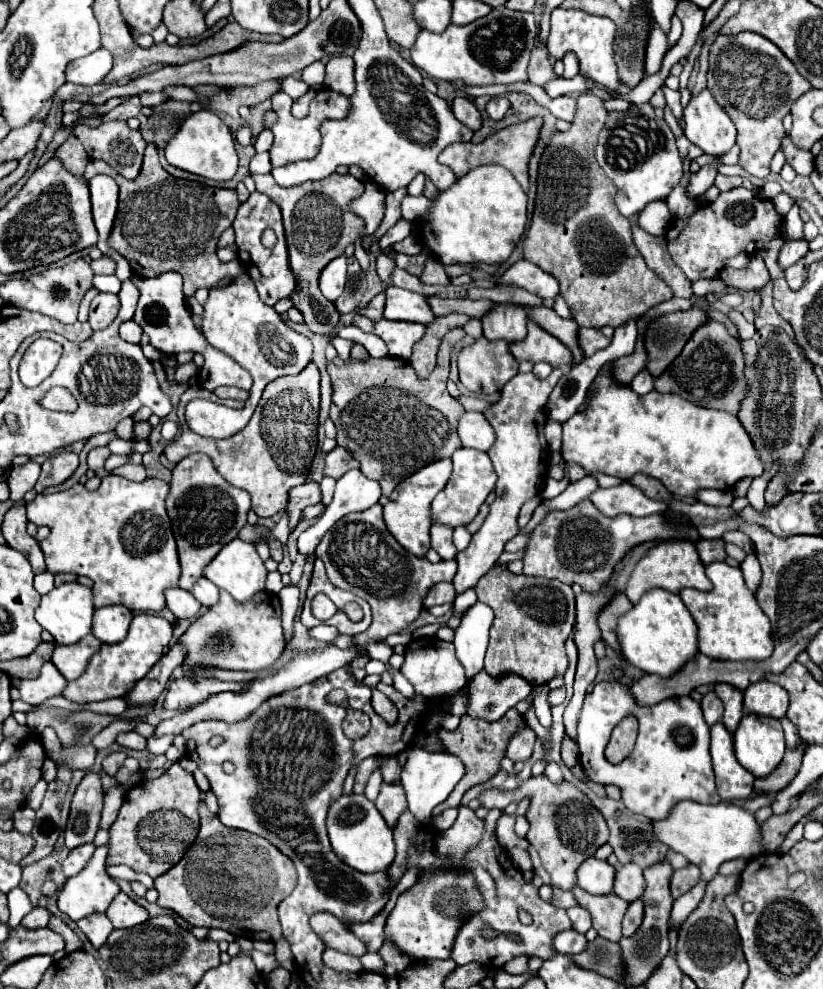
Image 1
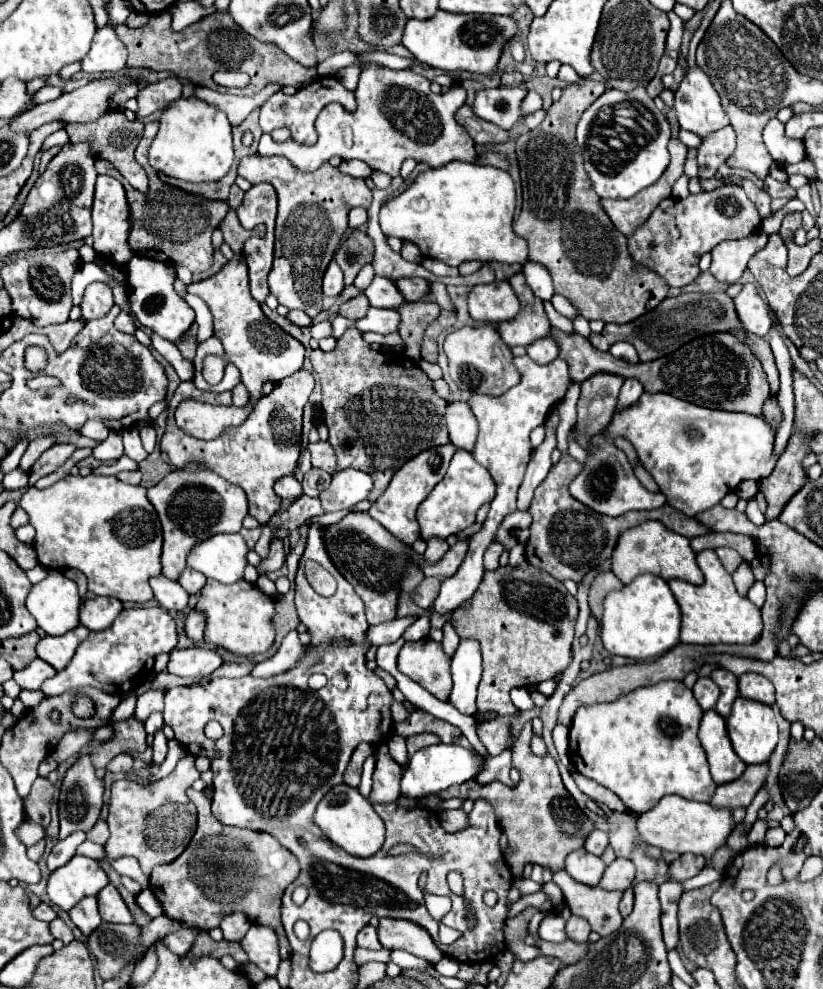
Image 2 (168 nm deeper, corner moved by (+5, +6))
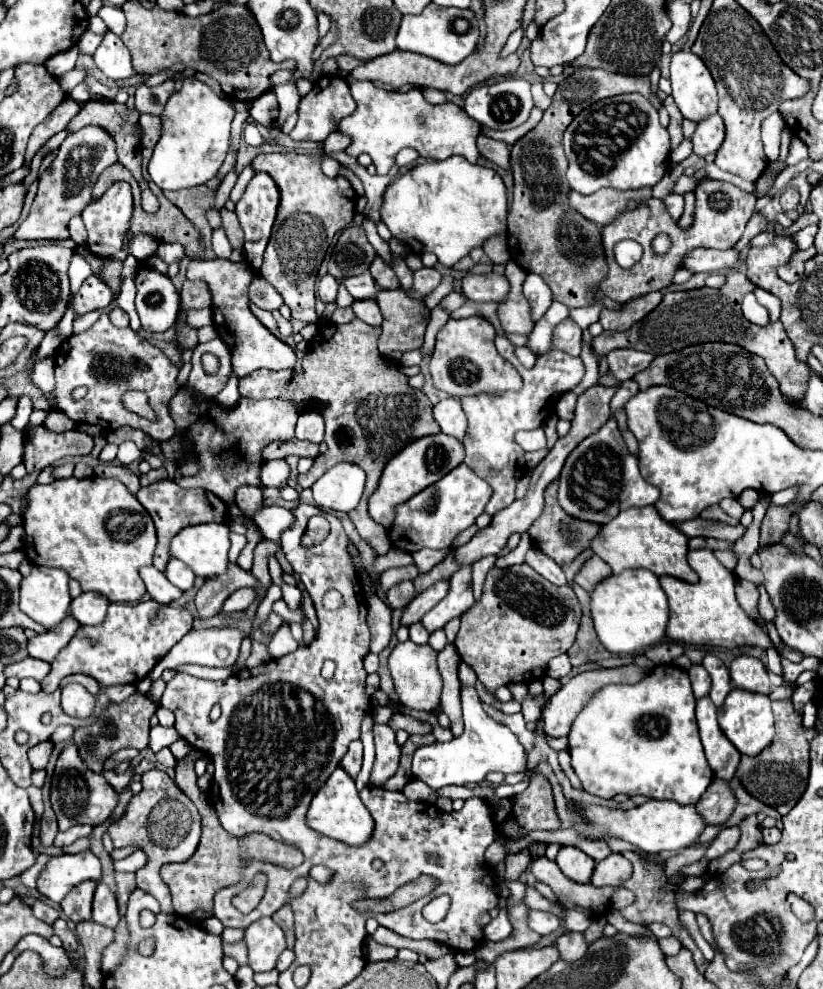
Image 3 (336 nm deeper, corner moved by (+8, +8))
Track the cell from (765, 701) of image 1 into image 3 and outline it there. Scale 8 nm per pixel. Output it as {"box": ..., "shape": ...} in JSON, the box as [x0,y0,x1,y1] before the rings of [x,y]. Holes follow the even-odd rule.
{"box":[729,655,771,695],"shape":[[[741,655],[729,665],[729,671],[731,671],[731,681],[735,687],[755,691],[755,693],[765,693],[765,695],[771,693],[769,675],[761,659]]]}

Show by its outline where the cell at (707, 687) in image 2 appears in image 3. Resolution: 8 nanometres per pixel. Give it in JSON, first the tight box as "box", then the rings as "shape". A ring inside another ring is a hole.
{"box":[689,665,711,697],"shape":[[[691,665],[689,669],[689,677],[691,677],[691,687],[695,697],[705,697],[707,691],[711,689],[711,677],[707,675],[707,671],[701,665]]]}

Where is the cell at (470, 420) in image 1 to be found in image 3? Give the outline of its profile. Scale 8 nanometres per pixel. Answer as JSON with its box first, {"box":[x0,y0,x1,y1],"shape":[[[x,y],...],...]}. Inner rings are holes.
{"box":[433,397,467,441],"shape":[[[453,397],[441,399],[433,407],[433,417],[439,423],[443,433],[453,435],[453,437],[463,441],[463,435],[467,431],[467,419],[465,419],[465,413],[461,409],[461,401],[459,399],[453,399]]]}

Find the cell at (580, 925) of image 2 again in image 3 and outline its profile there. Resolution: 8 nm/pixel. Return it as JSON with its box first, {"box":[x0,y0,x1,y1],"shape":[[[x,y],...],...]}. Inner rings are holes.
{"box":[557,933,587,963],"shape":[[[565,933],[563,937],[557,939],[557,949],[559,949],[559,959],[563,959],[565,963],[575,963],[585,955],[587,945],[583,943],[581,933]]]}

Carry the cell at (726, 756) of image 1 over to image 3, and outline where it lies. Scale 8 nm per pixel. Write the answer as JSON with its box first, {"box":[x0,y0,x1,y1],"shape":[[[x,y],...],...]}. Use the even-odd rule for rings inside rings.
{"box":[697,697,741,781],"shape":[[[709,697],[697,699],[697,723],[709,767],[719,779],[729,781],[731,775],[735,773],[735,767],[739,765],[741,753],[731,745],[731,741],[719,729],[717,707],[711,703]]]}

